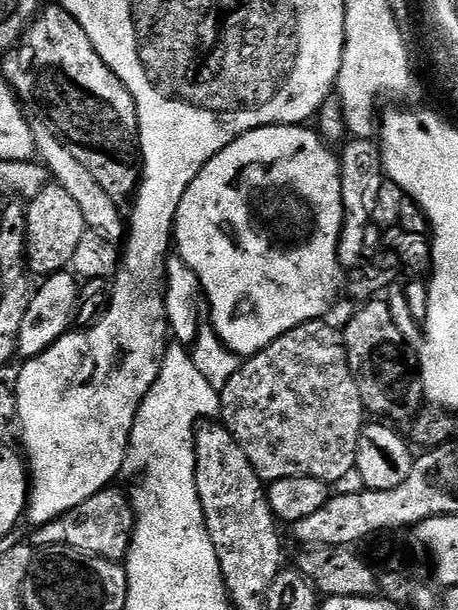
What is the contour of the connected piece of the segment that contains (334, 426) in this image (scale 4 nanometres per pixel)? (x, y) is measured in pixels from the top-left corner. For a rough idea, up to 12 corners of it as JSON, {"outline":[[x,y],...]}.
{"outline":[[343,331],[245,359],[221,421],[267,484],[335,484],[368,418]]}

